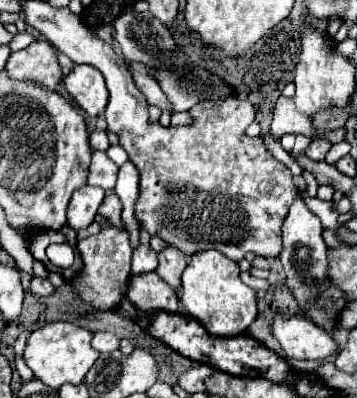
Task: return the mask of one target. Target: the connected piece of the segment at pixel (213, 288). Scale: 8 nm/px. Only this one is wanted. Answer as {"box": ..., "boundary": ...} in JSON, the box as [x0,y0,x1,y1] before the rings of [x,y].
{"box":[180,251,258,337],"boundary":[[[198,251],[192,255],[192,261],[182,273],[180,303],[188,315],[196,317],[206,327],[206,331],[218,337],[244,333],[258,313],[256,295],[248,285],[242,283],[238,263],[226,255],[218,255],[218,251]]]}

